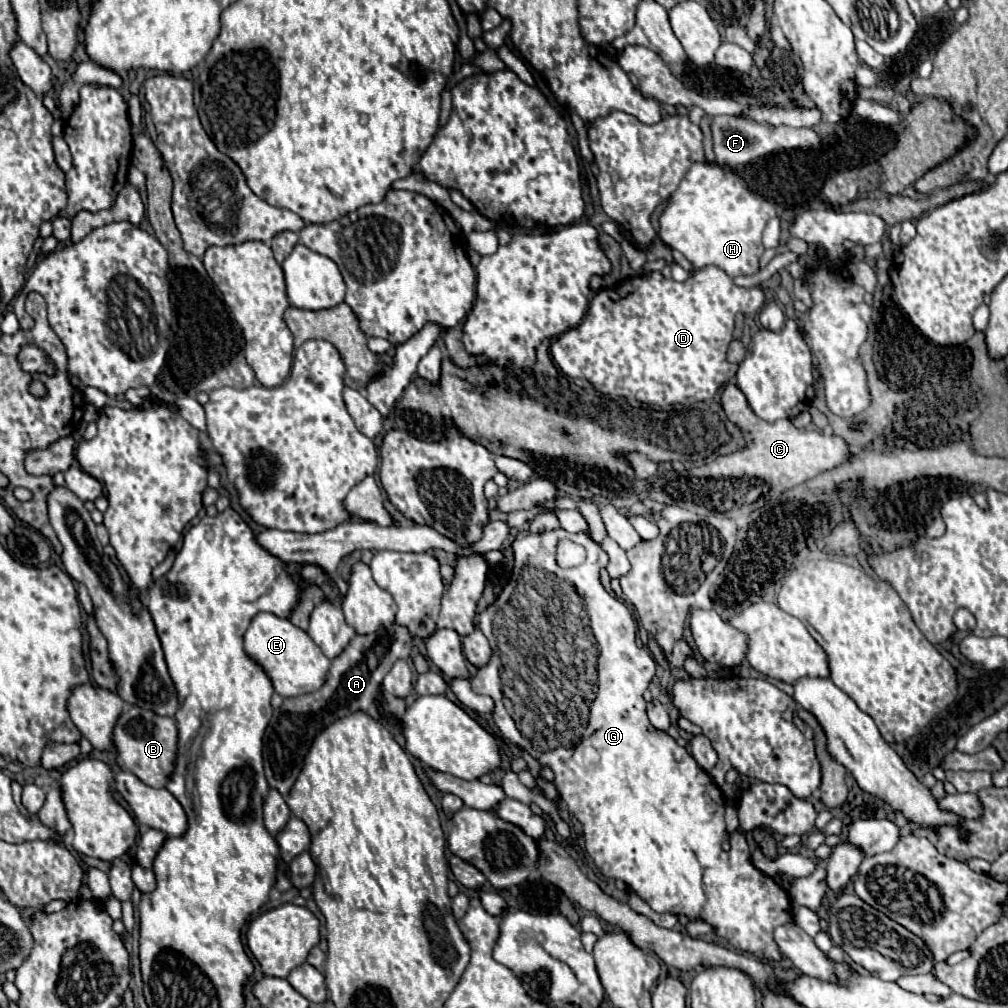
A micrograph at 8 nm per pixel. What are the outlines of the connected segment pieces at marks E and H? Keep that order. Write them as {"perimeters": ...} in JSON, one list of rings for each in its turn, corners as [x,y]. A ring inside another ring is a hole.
{"perimeters":[[[[261,612],[253,618],[245,634],[245,650],[255,662],[265,668],[275,686],[275,692],[283,698],[295,698],[319,690],[325,684],[331,666],[331,660],[321,654],[321,648],[309,638],[307,632],[293,626],[287,618],[279,618],[267,612]]],[[[701,162],[691,166],[683,182],[669,196],[659,216],[659,238],[689,258],[695,268],[713,264],[731,278],[737,278],[759,270],[759,258],[765,250],[761,232],[771,216],[775,216],[775,206],[753,194],[731,168]]]]}

